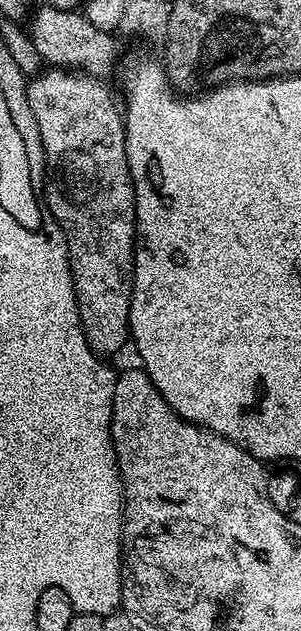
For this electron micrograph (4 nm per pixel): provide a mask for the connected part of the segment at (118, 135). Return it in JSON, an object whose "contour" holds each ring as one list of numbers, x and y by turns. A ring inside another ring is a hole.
{"contour":[[47,67,37,77,27,81,27,102,33,111,33,119,39,128,39,138,43,144,43,159,45,162,45,180,43,183,43,198,47,201,49,211,55,216,55,222,63,229,67,237,67,251,71,254,71,274,75,280,75,294,79,304,79,314,83,323,83,330,87,335,87,342,91,344,96,354,115,353,123,344,128,344,129,307,131,306,131,287,135,272,135,251,137,248,137,234,135,232,135,184,131,181,131,172,127,162,127,148,125,147,125,117,115,106,115,97,103,86,104,82,90,73,65,69,62,67]]}

